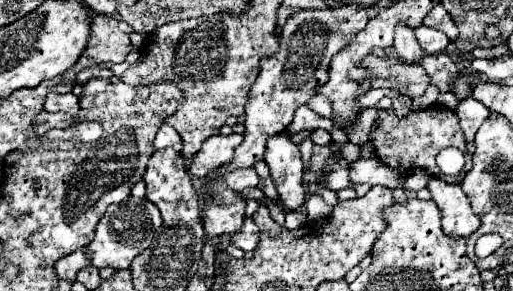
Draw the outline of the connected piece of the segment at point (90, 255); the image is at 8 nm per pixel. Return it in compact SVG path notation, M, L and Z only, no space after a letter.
M127 197L123 203L109 207L103 219L99 219L95 227L95 239L85 247L87 259L91 259L91 265L95 265L97 269L101 267L127 269L131 261L151 245L155 231L159 227L161 227L161 213L151 201Z

